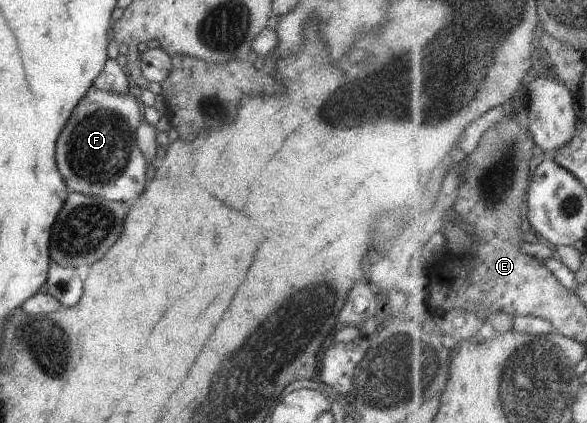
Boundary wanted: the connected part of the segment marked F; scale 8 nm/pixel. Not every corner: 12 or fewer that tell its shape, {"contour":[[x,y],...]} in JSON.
{"contour":[[90,87],[56,139],[66,187],[140,195],[130,95]]}

